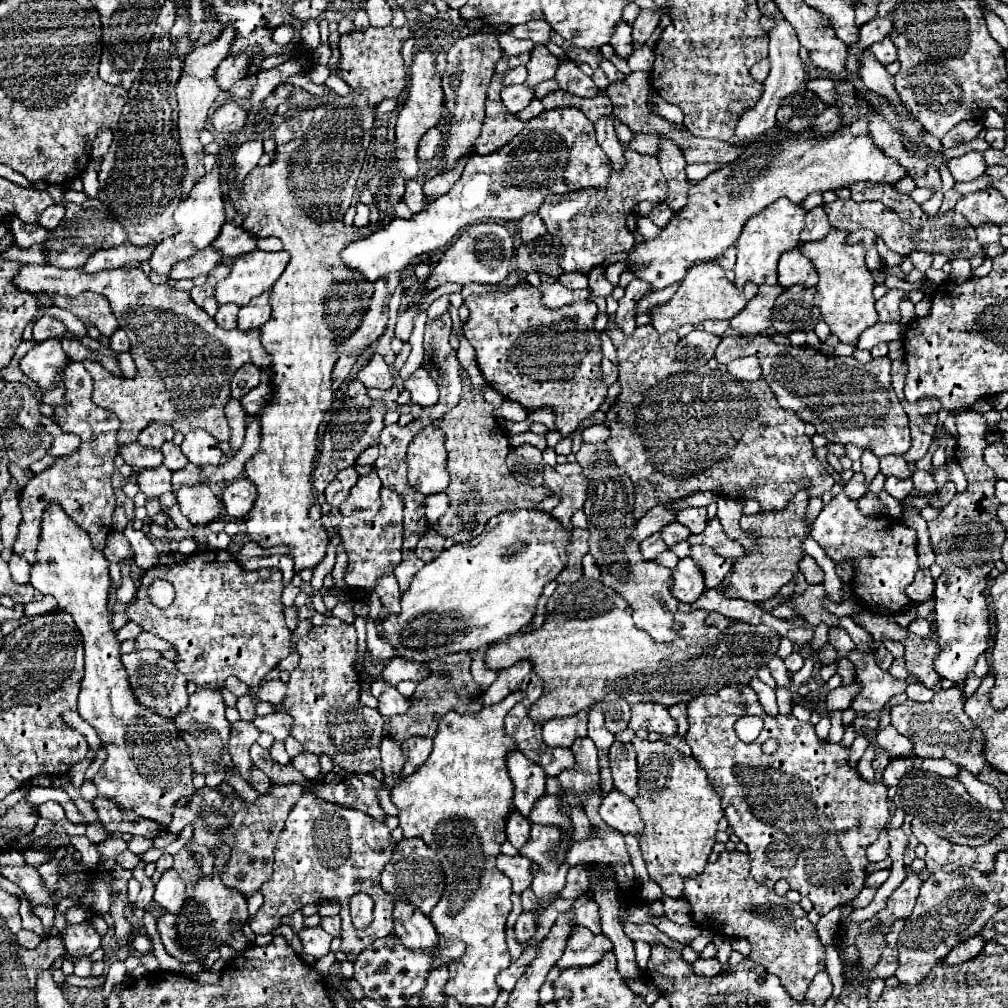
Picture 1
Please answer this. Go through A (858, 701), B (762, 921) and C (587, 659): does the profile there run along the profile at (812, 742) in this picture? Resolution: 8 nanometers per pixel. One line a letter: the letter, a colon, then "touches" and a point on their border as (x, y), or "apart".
A: apart
B: touches (752, 875)
C: touches (717, 690)

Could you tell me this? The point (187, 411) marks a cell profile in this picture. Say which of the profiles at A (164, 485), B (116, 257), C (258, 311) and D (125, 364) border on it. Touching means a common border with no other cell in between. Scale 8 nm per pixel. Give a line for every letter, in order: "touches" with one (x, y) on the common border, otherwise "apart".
A: apart
B: touches (108, 268)
C: touches (247, 331)
D: touches (135, 365)

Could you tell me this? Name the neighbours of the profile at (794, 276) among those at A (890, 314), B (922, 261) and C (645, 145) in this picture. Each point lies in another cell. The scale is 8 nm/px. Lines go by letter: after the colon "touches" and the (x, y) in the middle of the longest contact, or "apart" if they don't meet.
A: apart
B: apart
C: apart

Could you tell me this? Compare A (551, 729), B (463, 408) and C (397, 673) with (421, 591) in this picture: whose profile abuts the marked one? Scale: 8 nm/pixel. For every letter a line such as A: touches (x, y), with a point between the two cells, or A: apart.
A: apart
B: touches (493, 516)
C: touches (410, 660)

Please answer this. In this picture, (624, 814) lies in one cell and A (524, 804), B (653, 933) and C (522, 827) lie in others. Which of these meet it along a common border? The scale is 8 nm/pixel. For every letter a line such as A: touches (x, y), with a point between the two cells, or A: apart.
A: apart
B: apart
C: apart

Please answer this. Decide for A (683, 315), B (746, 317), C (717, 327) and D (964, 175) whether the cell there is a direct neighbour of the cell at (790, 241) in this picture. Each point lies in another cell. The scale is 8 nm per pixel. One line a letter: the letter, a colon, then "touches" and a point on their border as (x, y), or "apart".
A: touches (745, 284)
B: touches (767, 284)
C: apart
D: apart

